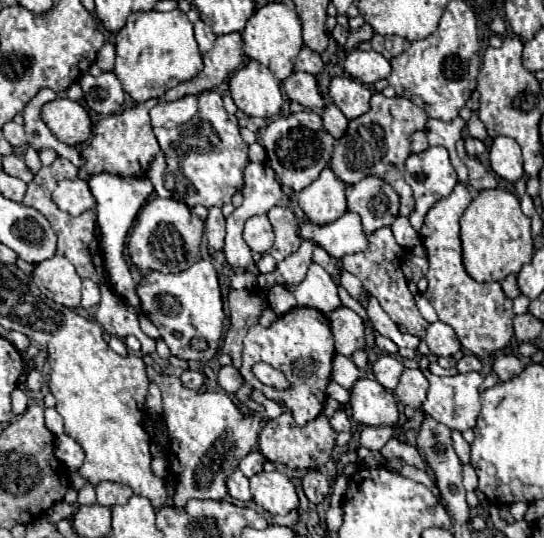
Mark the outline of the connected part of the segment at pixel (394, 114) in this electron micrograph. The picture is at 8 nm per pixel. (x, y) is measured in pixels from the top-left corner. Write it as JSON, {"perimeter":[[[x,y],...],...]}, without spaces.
{"perimeter":[[[373,93],[371,109],[365,115],[349,121],[347,135],[335,143],[331,169],[347,185],[357,183],[359,179],[363,179],[363,175],[379,175],[399,193],[401,197],[399,213],[409,217],[409,213],[413,211],[413,197],[411,197],[411,187],[403,183],[403,163],[407,155],[411,155],[409,137],[415,131],[425,129],[427,119],[429,115],[409,99],[403,97],[387,99],[383,93]]]}

